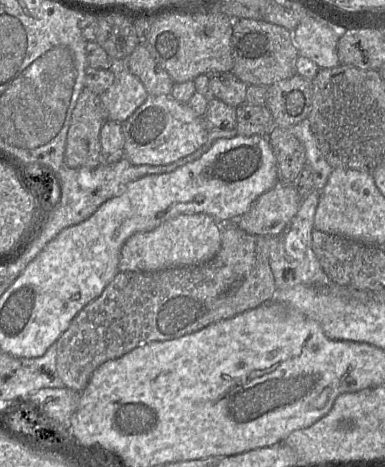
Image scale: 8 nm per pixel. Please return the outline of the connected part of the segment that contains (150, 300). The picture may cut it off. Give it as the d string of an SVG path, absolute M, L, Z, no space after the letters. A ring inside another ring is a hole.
M234 222L221 223L221 247L216 256L205 264L190 267L169 268L156 272L118 272L106 286L102 294L87 304L71 321L68 329L58 338L57 345L57 372L64 386L81 392L88 384L92 373L104 362L116 359L139 345L155 341L173 340L190 333L199 331L210 324L232 318L238 314L254 309L273 298L276 286L269 264L269 238L260 235L250 235L235 226Z

